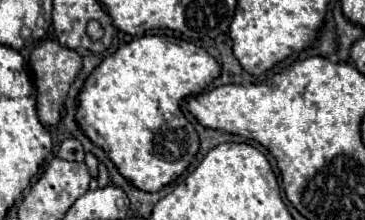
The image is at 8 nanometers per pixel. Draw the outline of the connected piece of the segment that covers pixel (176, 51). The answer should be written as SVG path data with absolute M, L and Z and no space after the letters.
M159 35L133 38L131 43L105 57L87 77L83 89L77 95L75 121L79 123L79 129L91 139L91 143L105 151L115 169L133 187L157 193L165 185L173 183L189 167L199 151L199 137L195 127L181 113L181 101L187 95L201 93L219 75L219 71L221 65L203 47L190 41Z

